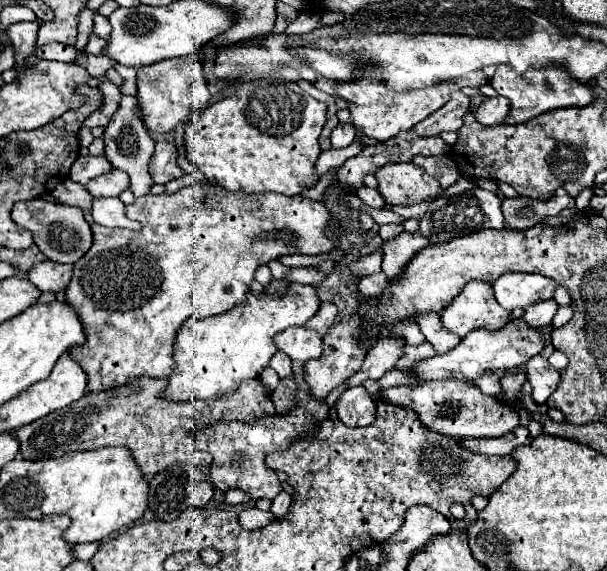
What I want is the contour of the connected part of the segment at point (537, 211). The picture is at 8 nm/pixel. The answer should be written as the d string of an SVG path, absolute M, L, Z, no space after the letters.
M560 190L560 198L548 202L532 202L528 198L506 198L502 202L502 212L510 230L526 230L542 222L546 216L560 214L566 208L576 208L572 196L566 190Z

